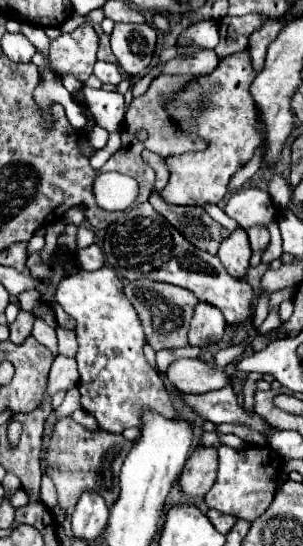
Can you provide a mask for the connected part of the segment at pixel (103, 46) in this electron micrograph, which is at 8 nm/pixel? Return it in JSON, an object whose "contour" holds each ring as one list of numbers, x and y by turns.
{"contour":[[93,24,97,36,99,36,99,60,107,60,107,62,117,62,111,48,109,48,109,36,101,30,101,24]]}

